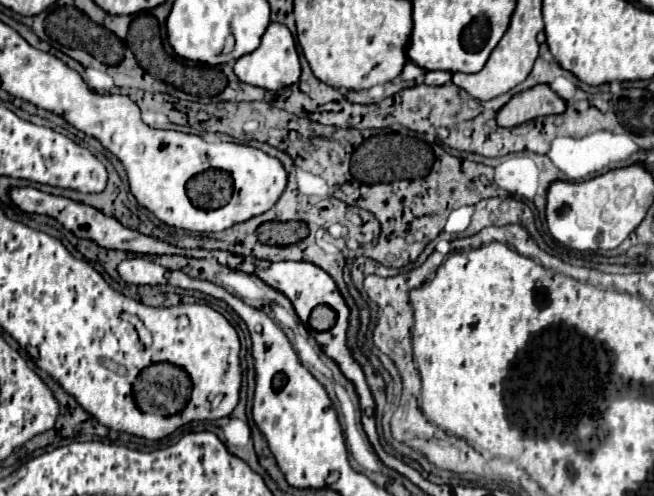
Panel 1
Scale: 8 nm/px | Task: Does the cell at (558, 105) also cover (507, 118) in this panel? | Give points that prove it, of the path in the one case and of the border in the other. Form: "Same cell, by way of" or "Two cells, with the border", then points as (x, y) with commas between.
Same cell, by way of (531, 102)

